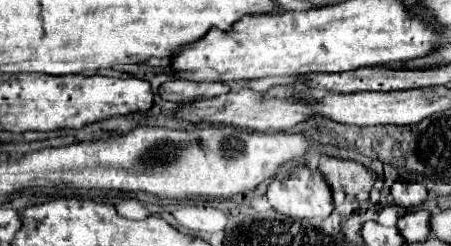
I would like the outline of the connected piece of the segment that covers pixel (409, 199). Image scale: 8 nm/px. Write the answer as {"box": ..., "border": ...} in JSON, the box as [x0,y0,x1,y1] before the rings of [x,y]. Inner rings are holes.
{"box":[391,181,427,207],"border":[[[395,181],[391,187],[393,201],[399,207],[417,207],[427,199],[427,189],[421,183],[407,183],[407,181]]]}

